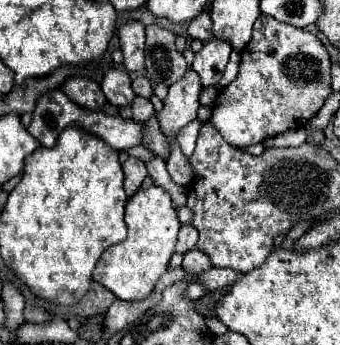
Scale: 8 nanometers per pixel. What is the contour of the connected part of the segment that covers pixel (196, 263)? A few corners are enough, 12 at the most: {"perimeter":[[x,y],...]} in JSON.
{"perimeter":[[197,248],[185,252],[181,266],[189,274],[211,270],[209,258]]}

